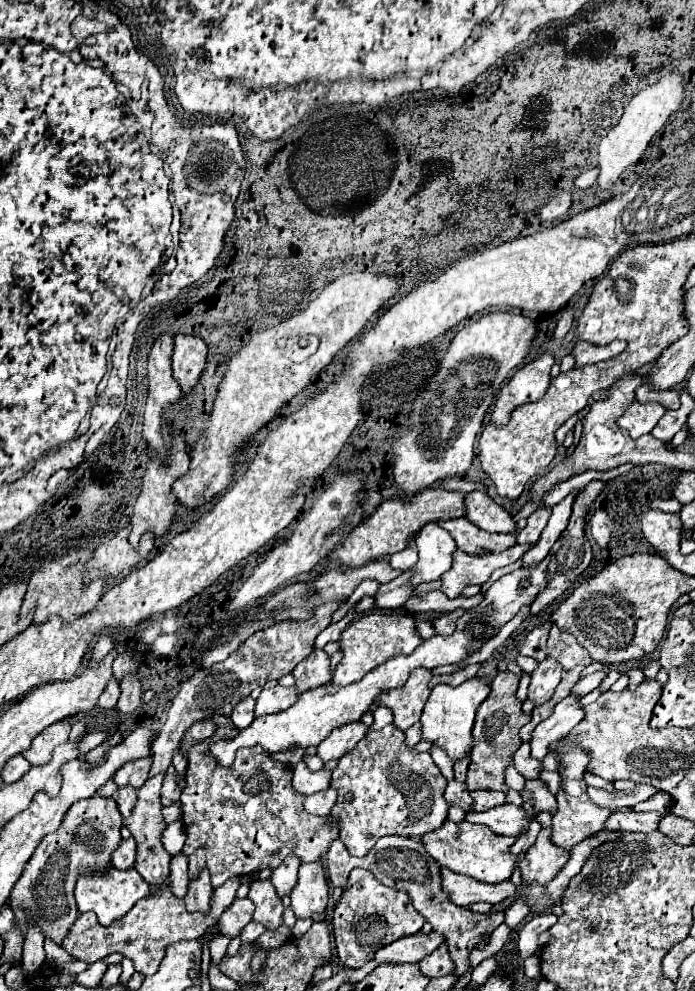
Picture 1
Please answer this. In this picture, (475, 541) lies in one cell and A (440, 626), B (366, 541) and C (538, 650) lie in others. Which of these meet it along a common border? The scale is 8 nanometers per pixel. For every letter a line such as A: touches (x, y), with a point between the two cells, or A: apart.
A: apart
B: touches (450, 519)
C: apart

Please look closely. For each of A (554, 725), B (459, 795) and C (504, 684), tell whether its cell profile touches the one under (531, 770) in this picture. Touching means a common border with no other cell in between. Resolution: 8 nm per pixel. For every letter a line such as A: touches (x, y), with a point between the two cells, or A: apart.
A: touches (532, 755)
B: apart
C: touches (516, 751)

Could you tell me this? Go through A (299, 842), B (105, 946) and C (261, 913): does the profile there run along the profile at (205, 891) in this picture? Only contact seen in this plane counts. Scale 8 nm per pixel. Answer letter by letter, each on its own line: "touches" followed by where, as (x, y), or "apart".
A: touches (209, 876)
B: touches (199, 911)
C: apart

